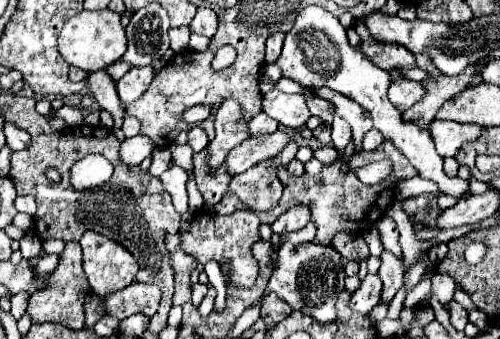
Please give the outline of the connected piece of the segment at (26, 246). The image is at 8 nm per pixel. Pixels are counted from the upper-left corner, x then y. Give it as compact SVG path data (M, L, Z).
M27 233L20 240L20 251L24 259L30 259L42 251L41 241L38 235Z

